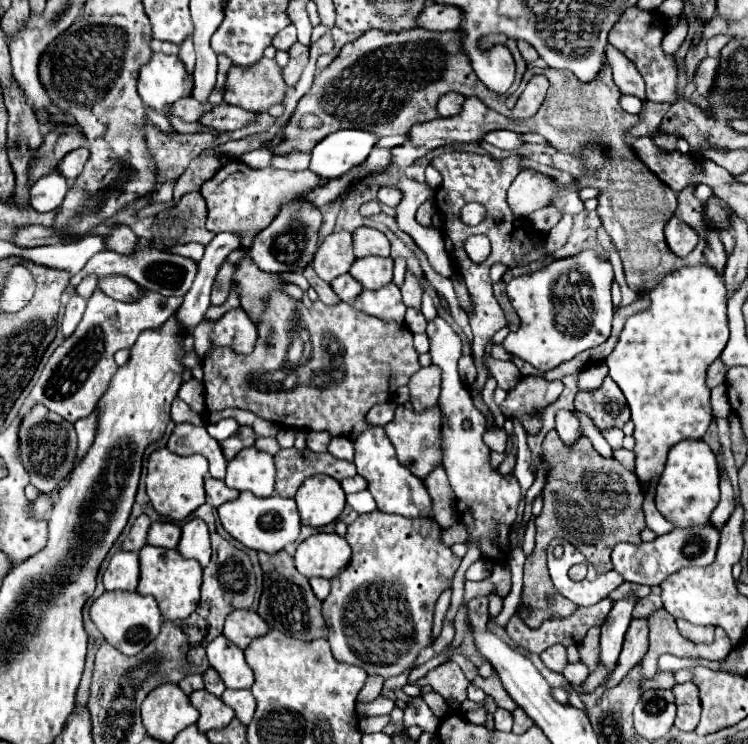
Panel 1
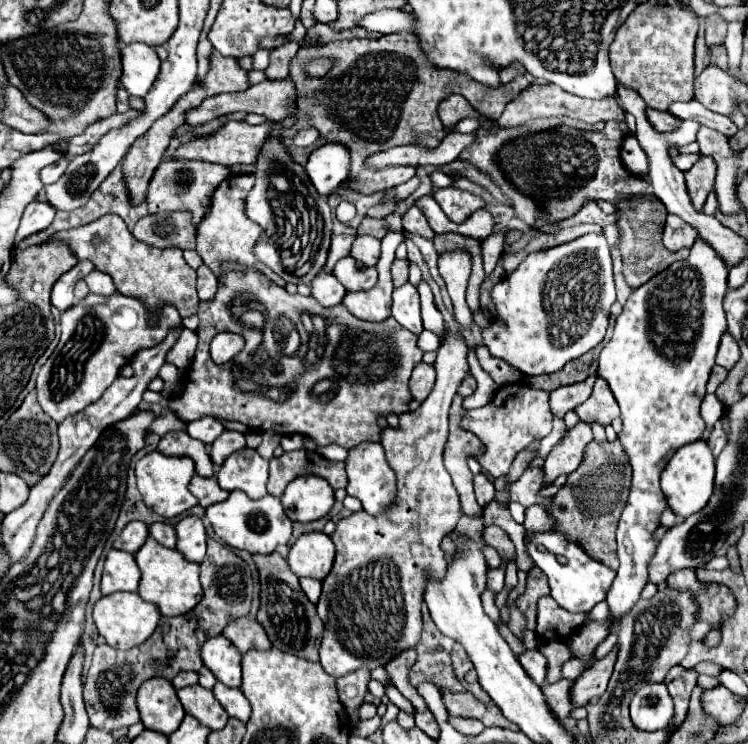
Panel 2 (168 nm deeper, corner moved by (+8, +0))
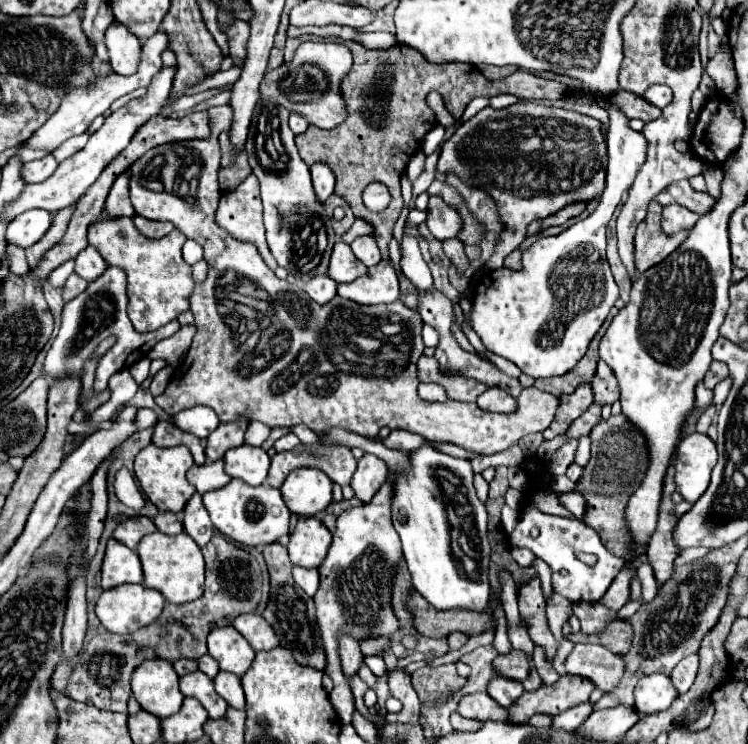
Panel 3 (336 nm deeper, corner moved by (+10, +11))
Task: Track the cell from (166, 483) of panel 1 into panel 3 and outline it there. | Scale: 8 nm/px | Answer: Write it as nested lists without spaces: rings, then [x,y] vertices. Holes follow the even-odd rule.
[[[151,443],[145,449],[141,449],[135,457],[135,477],[141,485],[141,491],[147,495],[147,499],[151,503],[155,503],[159,507],[159,511],[179,513],[179,511],[183,511],[185,503],[195,493],[193,485],[185,479],[185,473],[189,471],[191,465],[193,465],[193,457],[191,457],[189,449],[185,449],[185,447],[165,447],[163,449],[163,447],[157,447]]]

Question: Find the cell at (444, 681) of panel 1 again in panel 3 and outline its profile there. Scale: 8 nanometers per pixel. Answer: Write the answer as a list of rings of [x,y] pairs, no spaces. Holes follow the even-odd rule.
[[[471,693],[471,695],[463,695],[459,701],[459,709],[457,709],[463,717],[471,717],[471,719],[481,719],[481,721],[507,721],[507,709],[503,709],[501,705],[497,705],[487,693]]]

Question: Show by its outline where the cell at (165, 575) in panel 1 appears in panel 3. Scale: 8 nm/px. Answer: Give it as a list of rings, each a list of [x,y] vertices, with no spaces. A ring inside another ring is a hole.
[[[159,531],[145,535],[137,545],[137,555],[143,565],[143,585],[159,591],[169,603],[189,603],[203,595],[203,555],[199,545],[185,533],[179,533],[175,537],[163,535]]]

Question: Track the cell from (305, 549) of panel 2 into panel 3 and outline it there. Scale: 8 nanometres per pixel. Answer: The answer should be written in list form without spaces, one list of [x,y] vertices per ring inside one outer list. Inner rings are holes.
[[[301,517],[289,539],[289,559],[293,565],[317,569],[327,557],[331,531],[315,517]]]

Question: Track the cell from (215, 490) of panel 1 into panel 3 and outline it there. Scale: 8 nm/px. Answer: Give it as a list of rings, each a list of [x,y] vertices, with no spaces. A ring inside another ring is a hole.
[[[209,461],[205,465],[193,465],[187,471],[187,479],[191,485],[195,485],[197,493],[205,495],[209,491],[221,489],[225,483],[231,481],[231,477],[223,469],[223,461]]]

